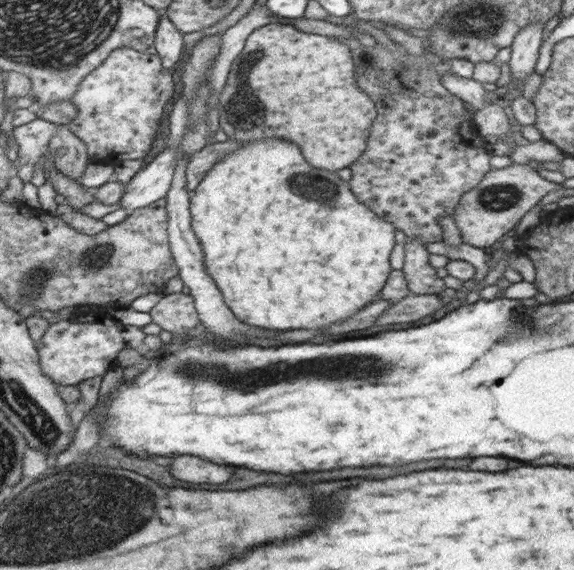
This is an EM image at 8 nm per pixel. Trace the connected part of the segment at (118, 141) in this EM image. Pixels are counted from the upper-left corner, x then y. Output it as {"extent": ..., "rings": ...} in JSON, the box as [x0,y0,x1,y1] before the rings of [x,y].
{"extent":[67,46,176,166],"rings":[[[127,46],[115,49],[101,65],[79,83],[79,86],[75,85],[70,103],[76,108],[76,117],[67,126],[86,143],[91,163],[119,166],[127,159],[144,158],[157,137],[157,127],[161,123],[165,105],[169,103],[171,97],[175,97],[176,82],[173,69],[164,69],[157,55],[129,49]]]}

